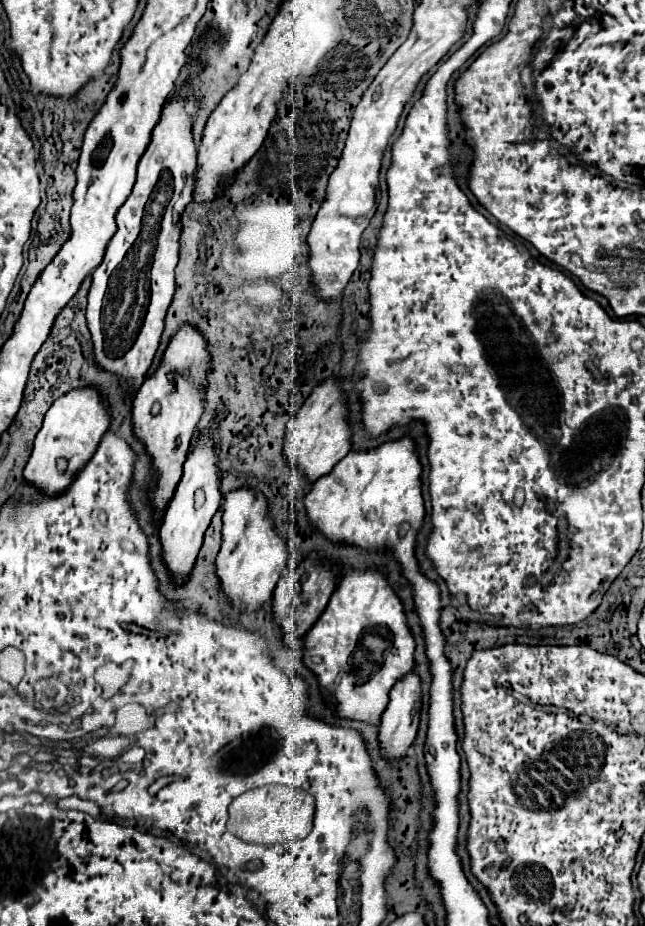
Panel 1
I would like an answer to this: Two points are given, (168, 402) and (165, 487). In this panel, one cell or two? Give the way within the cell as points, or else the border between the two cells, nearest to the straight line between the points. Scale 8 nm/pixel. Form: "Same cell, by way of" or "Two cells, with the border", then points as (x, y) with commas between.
Same cell, by way of (167, 444)

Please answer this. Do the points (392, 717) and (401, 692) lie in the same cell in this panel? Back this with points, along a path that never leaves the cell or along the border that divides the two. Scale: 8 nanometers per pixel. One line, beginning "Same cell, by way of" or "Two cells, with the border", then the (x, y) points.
Same cell, by way of (398, 704)

